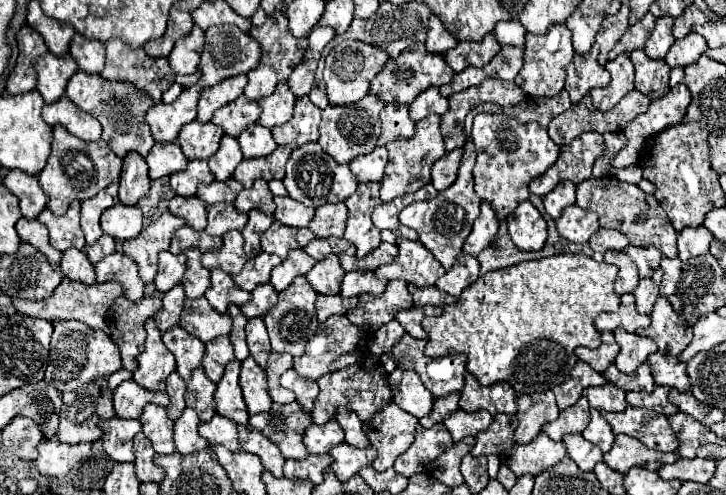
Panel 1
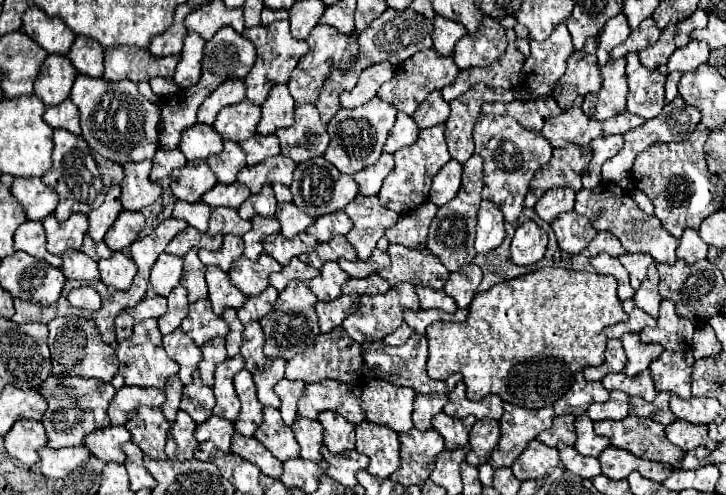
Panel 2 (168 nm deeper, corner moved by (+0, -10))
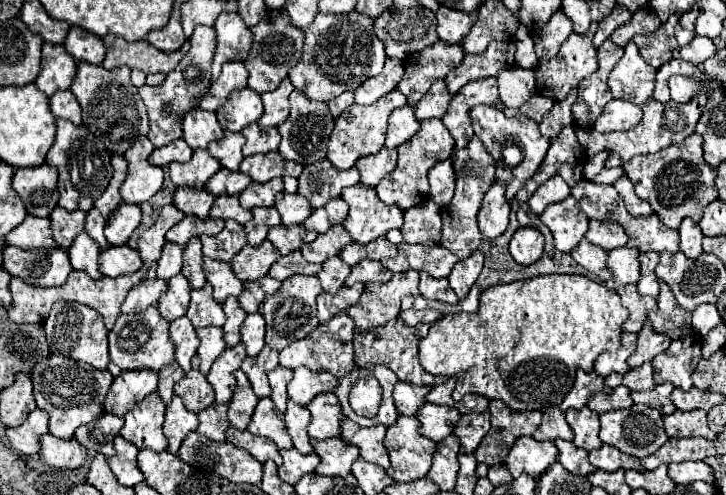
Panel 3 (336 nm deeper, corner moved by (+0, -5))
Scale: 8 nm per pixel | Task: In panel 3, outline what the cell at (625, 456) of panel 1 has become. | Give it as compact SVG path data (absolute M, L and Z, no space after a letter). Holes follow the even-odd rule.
M602 445L598 451L596 449L590 451L588 453L588 461L596 469L602 469L602 471L616 471L620 467L624 467L624 469L640 469L642 471L638 459L634 459L634 457L630 457L630 455L614 449L610 445Z

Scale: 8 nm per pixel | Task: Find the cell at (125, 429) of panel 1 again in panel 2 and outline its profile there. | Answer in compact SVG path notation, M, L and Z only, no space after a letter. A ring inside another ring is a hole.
M108 426L104 430L96 430L86 436L84 446L102 462L118 462L124 464L126 456L122 452L122 444L130 440L130 432L126 426Z

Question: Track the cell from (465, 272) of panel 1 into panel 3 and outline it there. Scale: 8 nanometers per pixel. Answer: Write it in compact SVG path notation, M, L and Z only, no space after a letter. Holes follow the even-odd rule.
M474 251L466 261L458 261L448 277L450 287L454 289L454 293L458 295L458 299L464 299L470 291L470 287L476 283L480 271L482 271L482 263L484 263L484 255L480 251Z

